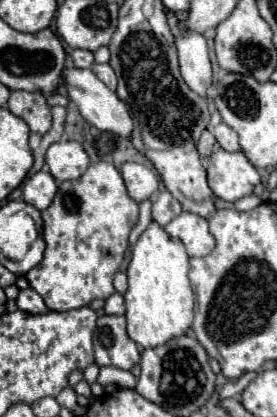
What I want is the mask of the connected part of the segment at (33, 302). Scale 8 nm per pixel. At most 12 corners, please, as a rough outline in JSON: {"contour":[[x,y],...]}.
{"contour":[[33,288],[19,290],[17,306],[33,314],[47,312]]}

